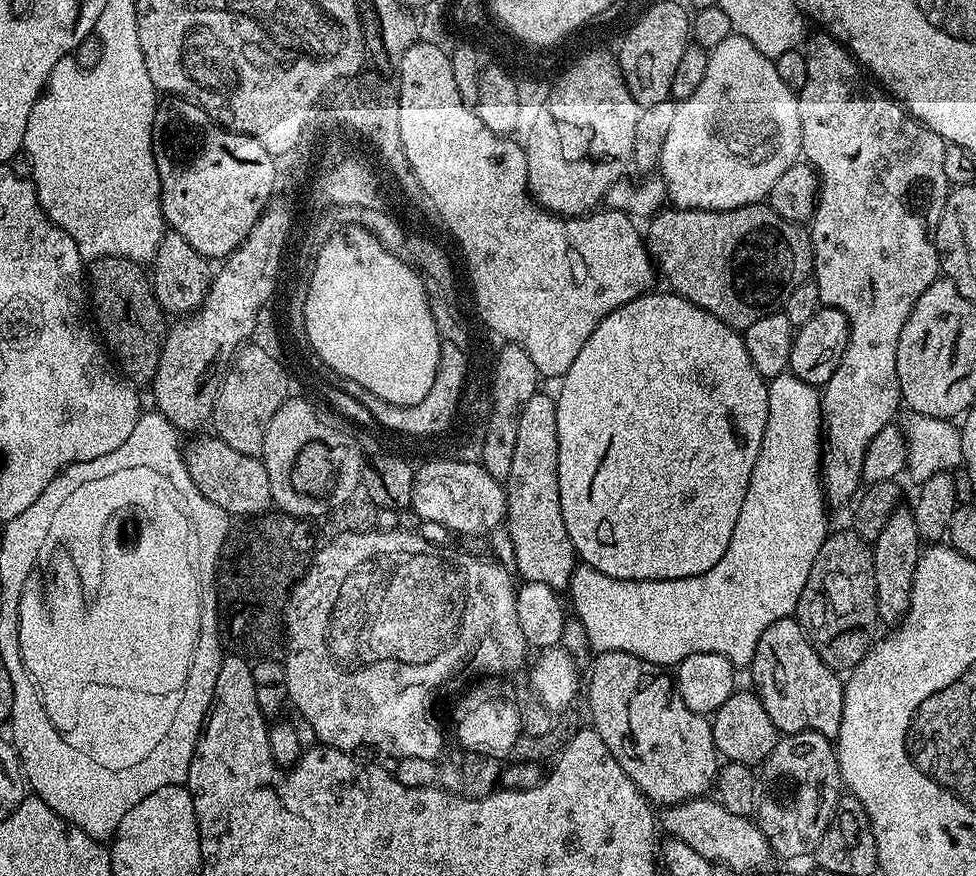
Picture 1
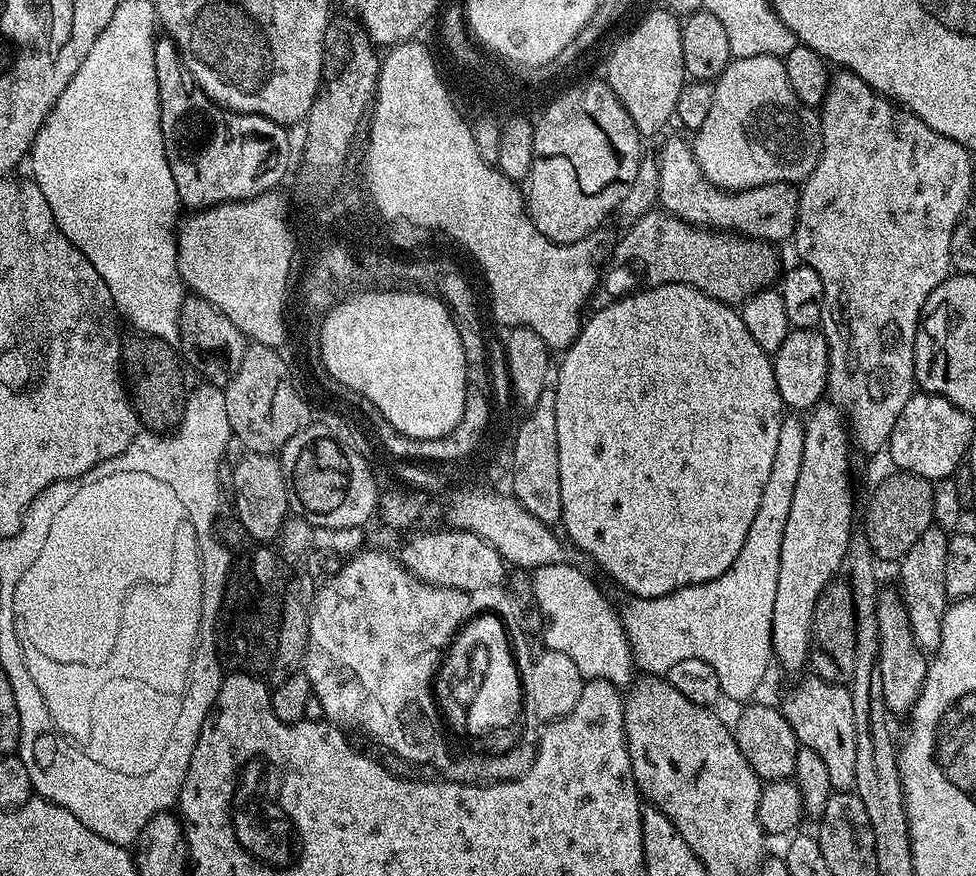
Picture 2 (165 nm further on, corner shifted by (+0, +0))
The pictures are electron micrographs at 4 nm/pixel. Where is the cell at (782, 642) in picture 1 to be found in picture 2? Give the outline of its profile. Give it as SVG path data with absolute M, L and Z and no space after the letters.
M809 674L801 684L789 690L788 697L782 703L782 711L801 745L814 750L814 754L822 758L833 789L851 789L854 785L858 738L854 738L854 709L849 689L845 685L831 684L821 676Z

